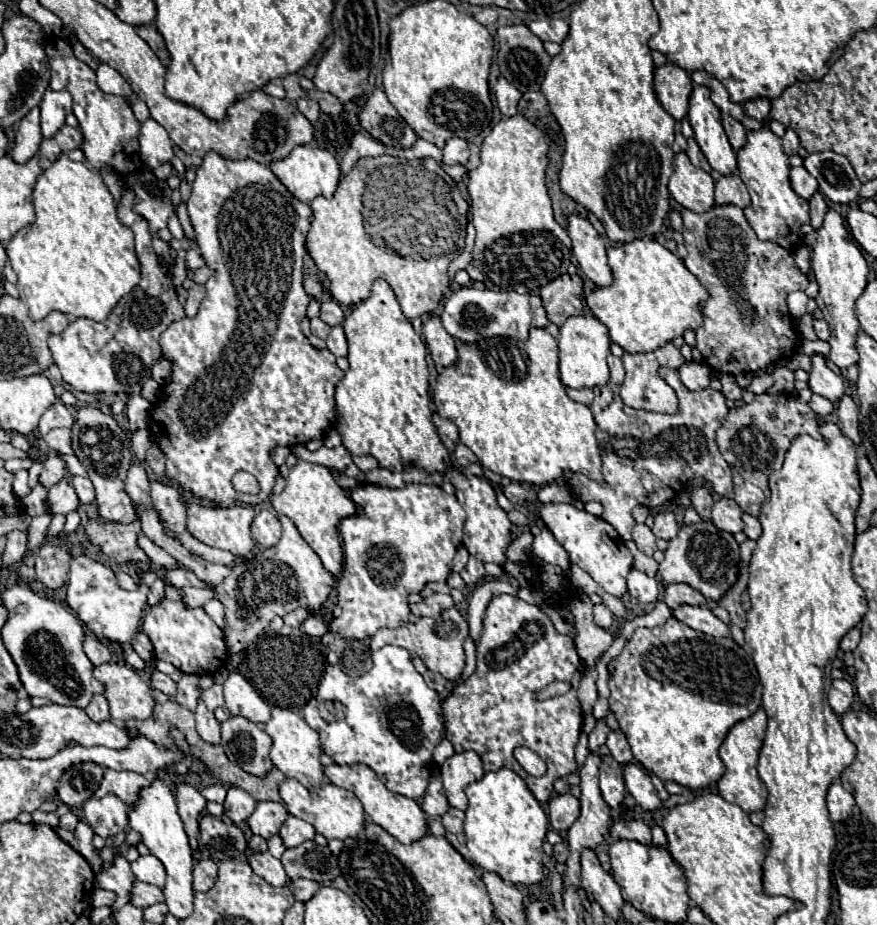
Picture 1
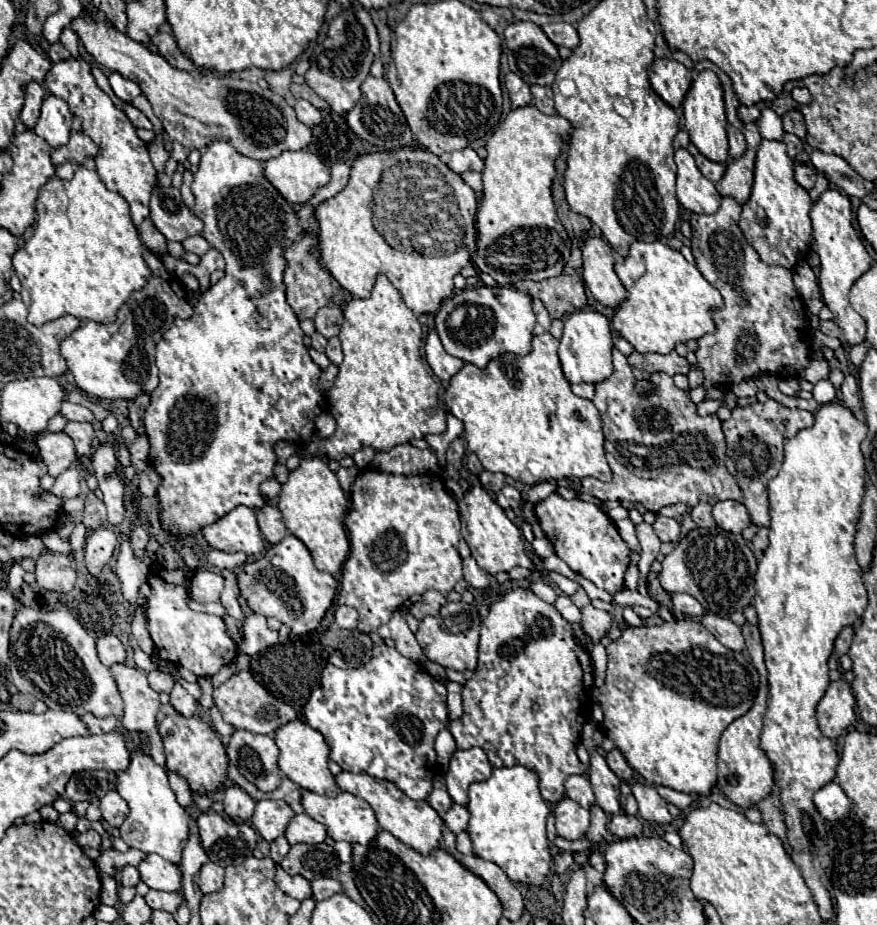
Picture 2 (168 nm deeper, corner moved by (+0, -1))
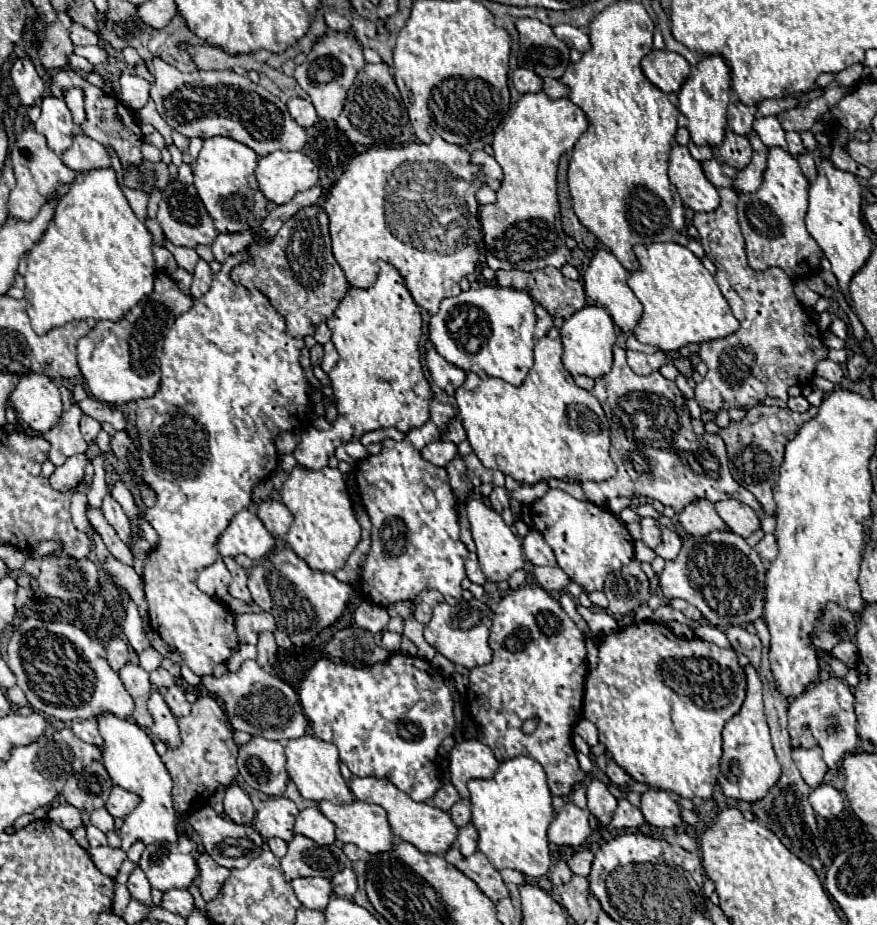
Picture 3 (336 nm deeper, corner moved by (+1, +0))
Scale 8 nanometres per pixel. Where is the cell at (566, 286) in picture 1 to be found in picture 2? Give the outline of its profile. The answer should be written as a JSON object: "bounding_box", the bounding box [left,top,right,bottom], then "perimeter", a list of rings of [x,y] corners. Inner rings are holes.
{"bounding_box":[513,274,587,318],"perimeter":[[[559,274],[541,282],[521,280],[513,284],[517,290],[527,292],[531,298],[539,298],[551,318],[565,318],[587,306],[585,284],[577,274]]]}

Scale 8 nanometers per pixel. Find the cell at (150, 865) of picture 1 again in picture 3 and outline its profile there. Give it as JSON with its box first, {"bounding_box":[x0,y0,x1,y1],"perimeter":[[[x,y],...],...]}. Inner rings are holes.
{"bounding_box":[140,835,196,891],"perimeter":[[[182,835],[184,849],[172,843],[154,843],[148,845],[140,859],[140,869],[146,873],[152,887],[160,891],[170,889],[188,889],[194,881],[196,867],[196,843]]]}

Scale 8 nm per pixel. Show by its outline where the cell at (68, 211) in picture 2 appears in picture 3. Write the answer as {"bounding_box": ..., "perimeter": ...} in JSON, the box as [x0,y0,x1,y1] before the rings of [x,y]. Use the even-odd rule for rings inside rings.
{"bounding_box":[24,169,156,335],"perimeter":[[[92,169],[82,175],[82,181],[74,181],[68,193],[58,199],[48,229],[28,253],[24,299],[28,301],[32,329],[38,335],[44,335],[54,327],[62,327],[76,319],[118,321],[130,307],[148,297],[154,287],[156,267],[152,257],[152,235],[130,209],[124,193],[116,183],[116,173],[112,169]]]}

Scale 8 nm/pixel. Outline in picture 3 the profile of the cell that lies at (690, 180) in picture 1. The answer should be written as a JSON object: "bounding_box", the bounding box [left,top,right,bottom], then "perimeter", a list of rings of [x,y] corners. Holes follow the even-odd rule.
{"bounding_box":[668,143,720,211],"perimeter":[[[678,143],[672,145],[670,151],[670,169],[668,177],[678,189],[682,201],[692,211],[714,211],[720,205],[718,189],[706,179],[702,173],[700,161],[696,161],[688,147],[682,147]]]}

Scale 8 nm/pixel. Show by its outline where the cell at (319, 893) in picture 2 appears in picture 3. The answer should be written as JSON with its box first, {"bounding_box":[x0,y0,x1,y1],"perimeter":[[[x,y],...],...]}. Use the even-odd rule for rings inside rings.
{"bounding_box":[332,869,356,897],"perimeter":[[[344,869],[340,873],[336,873],[332,879],[332,891],[338,897],[352,897],[356,893],[356,875],[352,873],[352,869]]]}

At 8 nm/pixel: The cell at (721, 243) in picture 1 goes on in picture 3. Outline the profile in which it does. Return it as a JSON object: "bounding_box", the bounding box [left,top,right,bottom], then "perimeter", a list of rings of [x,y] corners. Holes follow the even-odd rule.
{"bounding_box":[694,187,828,413],"perimeter":[[[732,187],[720,189],[720,199],[716,211],[694,215],[694,227],[700,233],[706,257],[716,265],[714,279],[732,315],[740,321],[736,333],[700,345],[700,359],[706,363],[708,373],[704,381],[696,385],[696,401],[702,411],[712,413],[732,407],[748,409],[766,397],[788,401],[788,387],[808,385],[814,377],[816,363],[828,355],[818,325],[806,315],[802,303],[794,295],[794,281],[778,267],[754,271],[748,265],[736,215],[738,193]]]}

